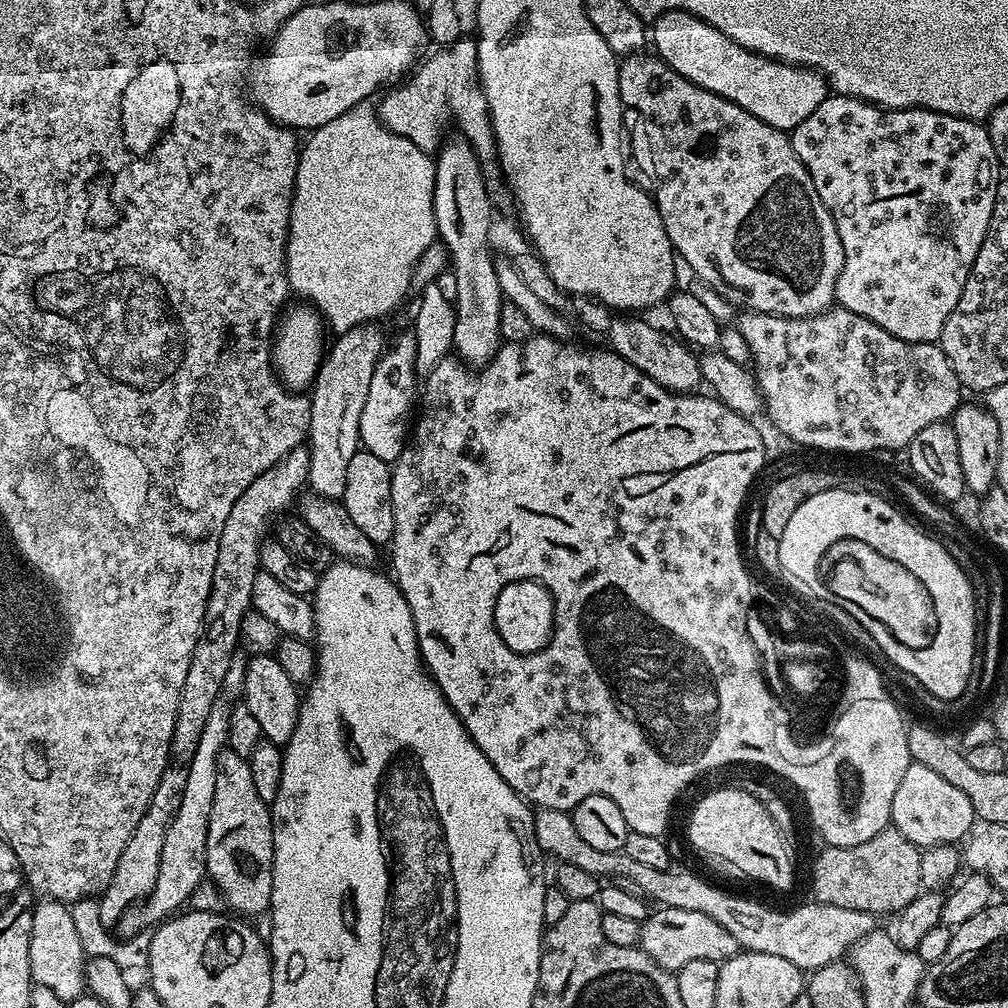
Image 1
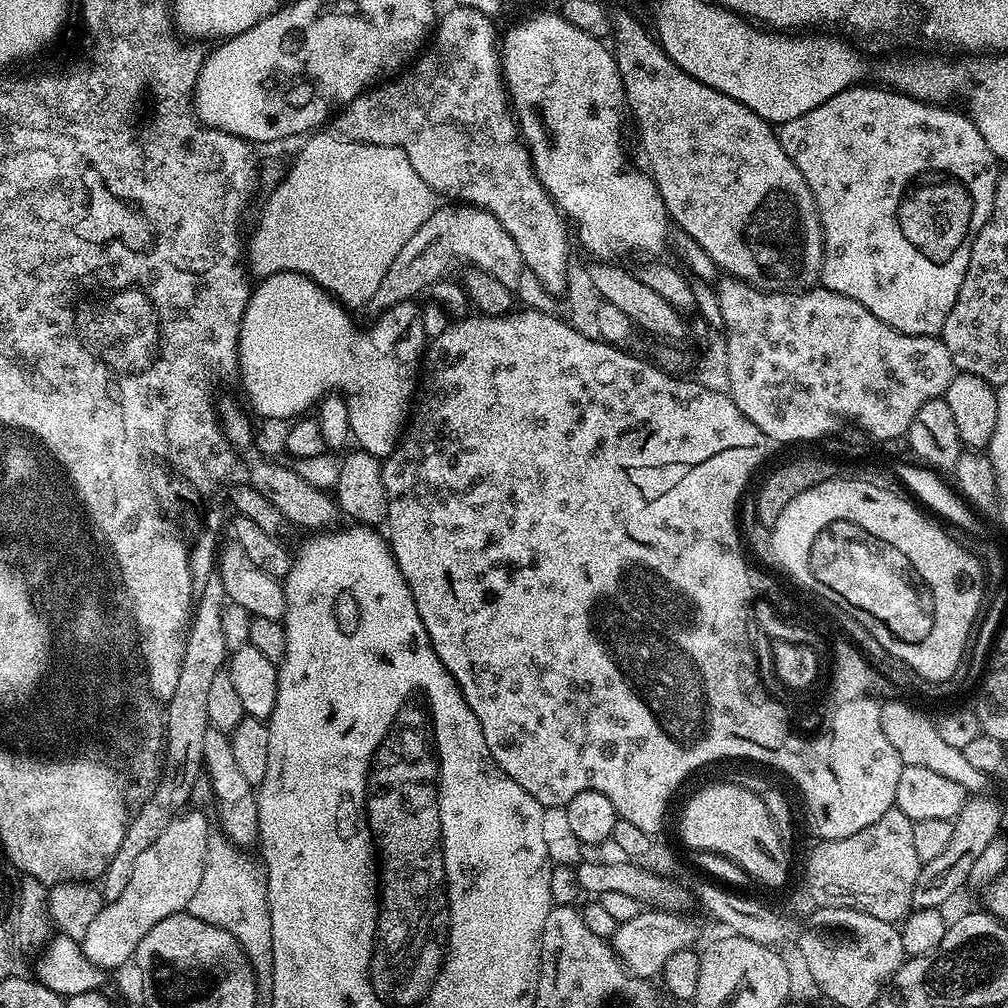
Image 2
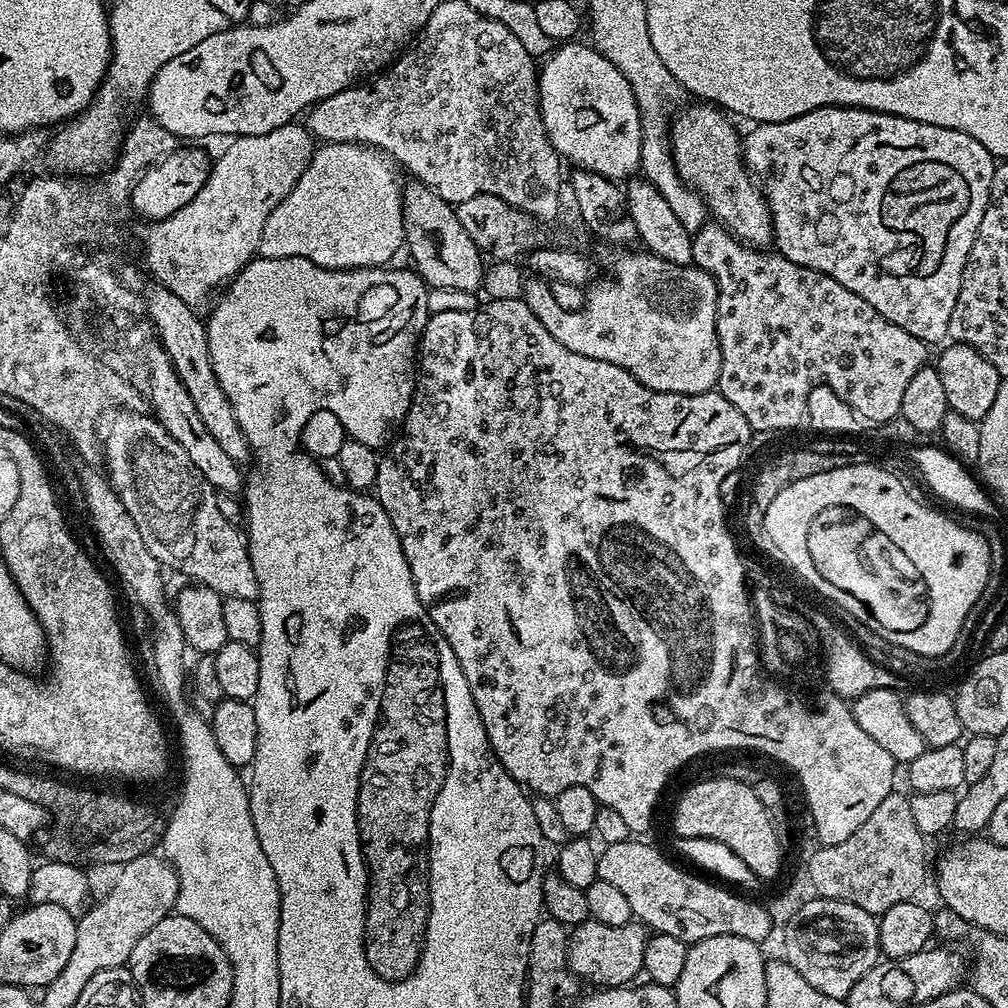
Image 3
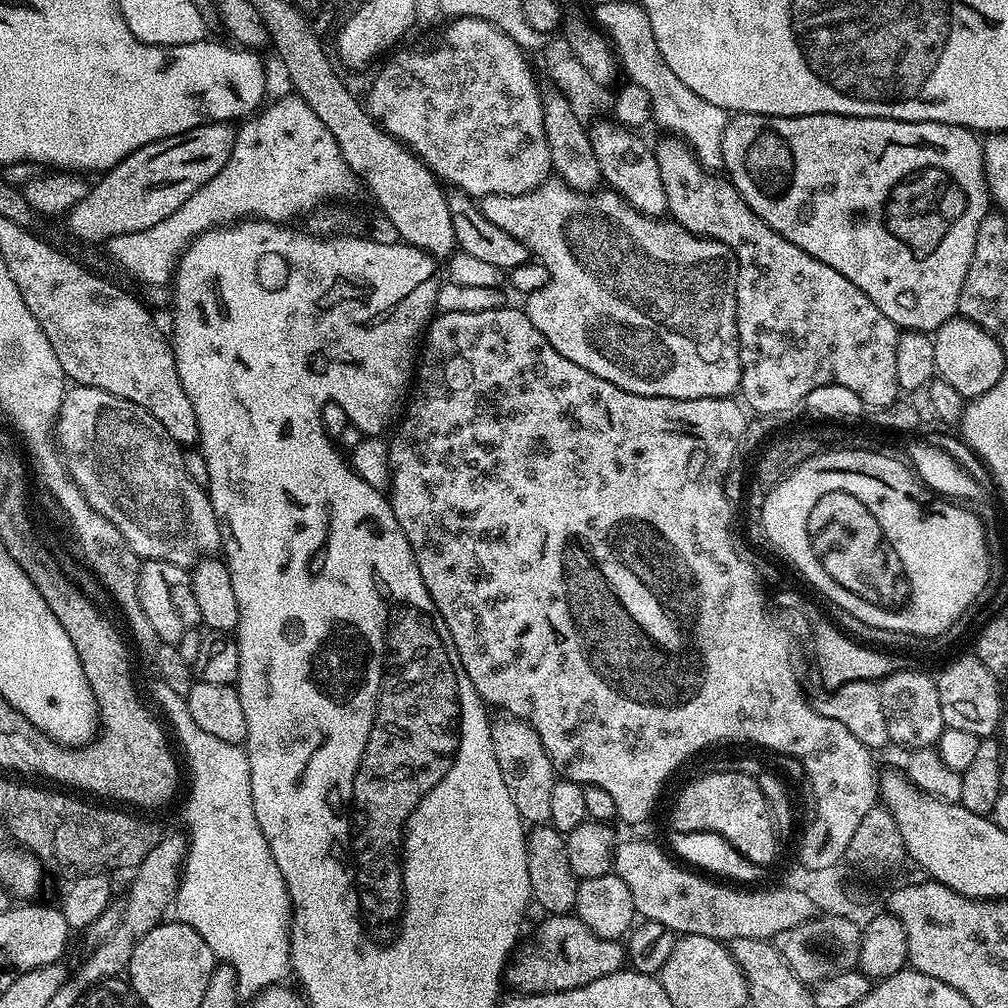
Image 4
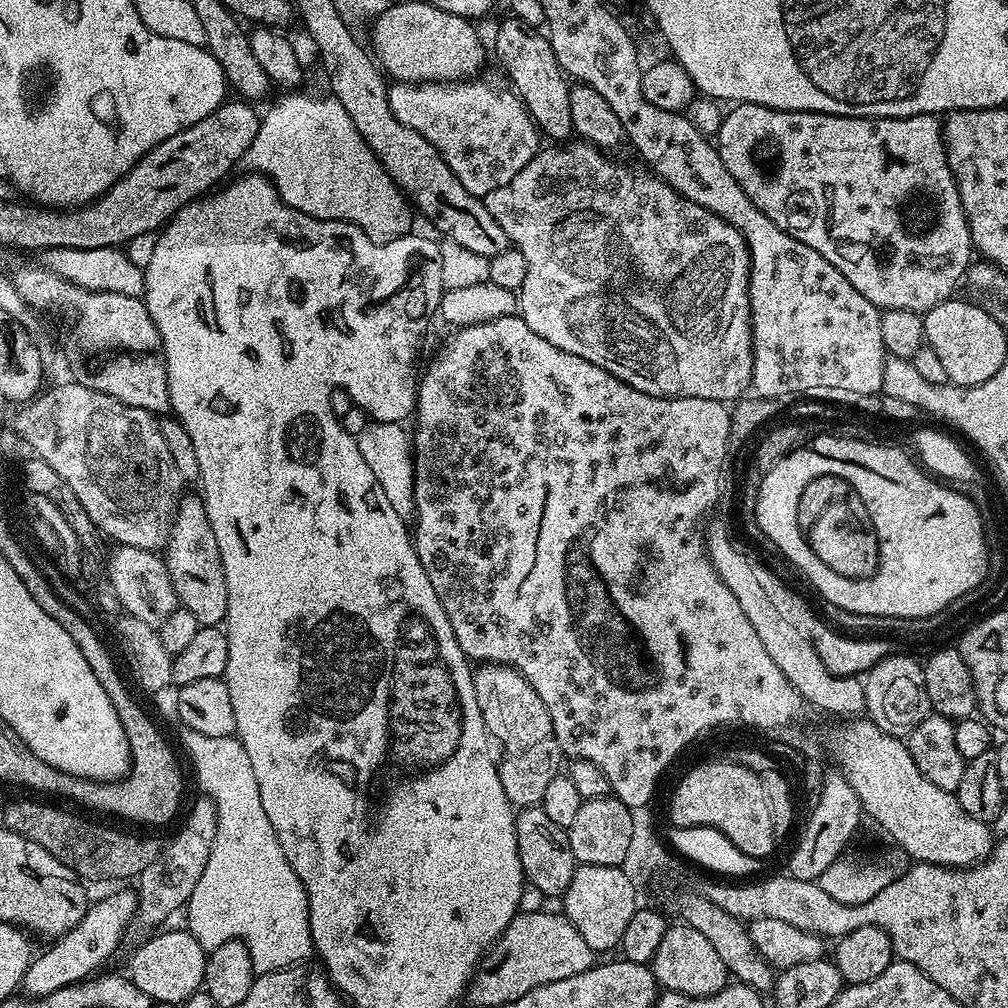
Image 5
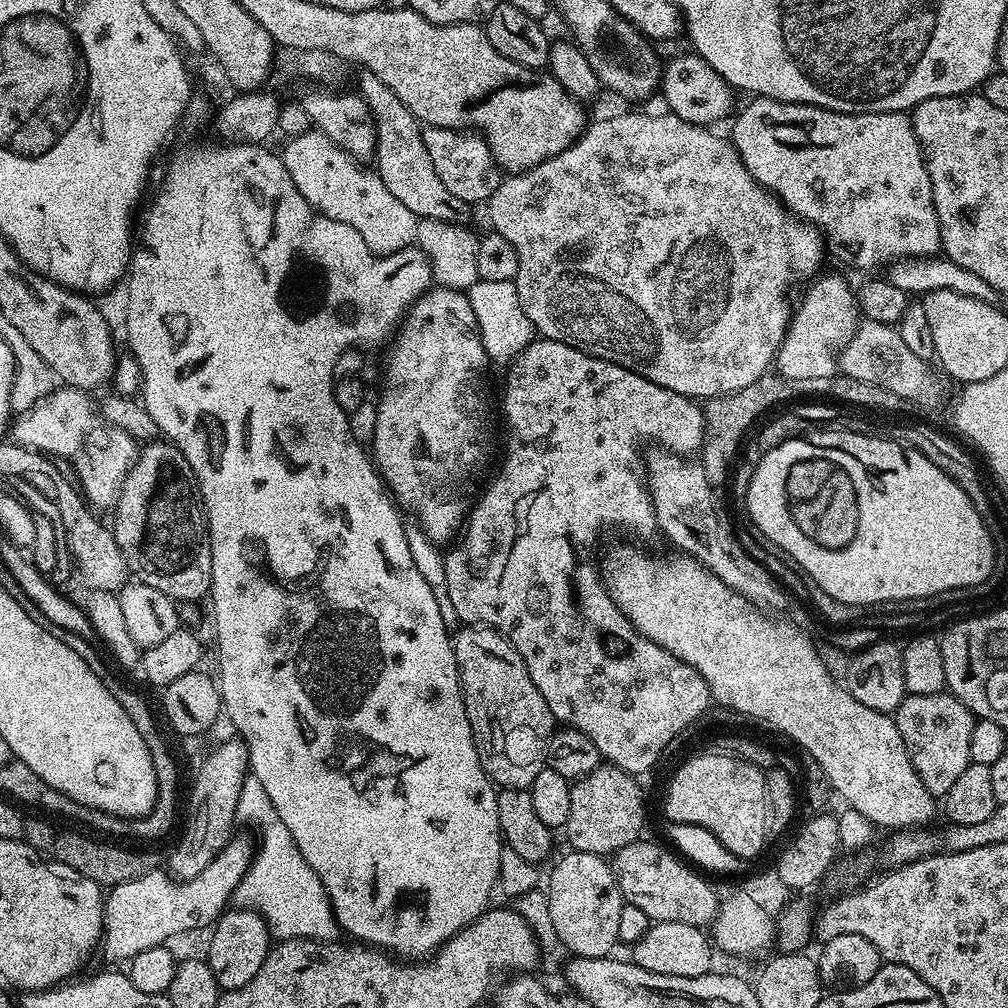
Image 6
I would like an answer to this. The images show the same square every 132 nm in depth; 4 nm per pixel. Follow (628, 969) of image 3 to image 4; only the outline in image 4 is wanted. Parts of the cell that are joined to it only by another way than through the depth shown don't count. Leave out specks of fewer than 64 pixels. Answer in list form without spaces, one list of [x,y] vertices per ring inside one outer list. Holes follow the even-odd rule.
[[[575,914],[549,916],[535,932],[532,945],[521,947],[511,957],[506,969],[507,983],[512,983],[517,993],[574,990],[578,986],[586,986],[586,982],[594,982],[594,978],[614,974],[625,967],[625,945],[620,940],[598,938],[598,934],[594,934],[594,930],[590,930],[590,926],[583,924]]]

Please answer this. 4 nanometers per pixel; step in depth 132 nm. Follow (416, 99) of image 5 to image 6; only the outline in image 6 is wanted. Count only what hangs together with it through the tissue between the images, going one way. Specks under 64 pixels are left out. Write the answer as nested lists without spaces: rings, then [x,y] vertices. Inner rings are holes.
[[[428,126],[423,129],[423,137],[439,178],[442,178],[455,198],[460,198],[467,206],[483,205],[494,194],[494,190],[498,190],[502,169],[493,158],[483,136],[472,130]]]

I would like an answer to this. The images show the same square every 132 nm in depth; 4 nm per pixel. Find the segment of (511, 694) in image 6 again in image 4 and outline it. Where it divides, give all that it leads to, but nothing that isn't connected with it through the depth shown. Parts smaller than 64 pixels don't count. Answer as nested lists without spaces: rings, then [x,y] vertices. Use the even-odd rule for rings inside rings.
[[[500,718],[492,724],[492,745],[494,758],[498,758],[498,770],[506,778],[506,790],[518,806],[518,814],[525,825],[535,826],[550,821],[550,797],[557,782],[556,771],[538,738],[538,734],[524,720]]]

